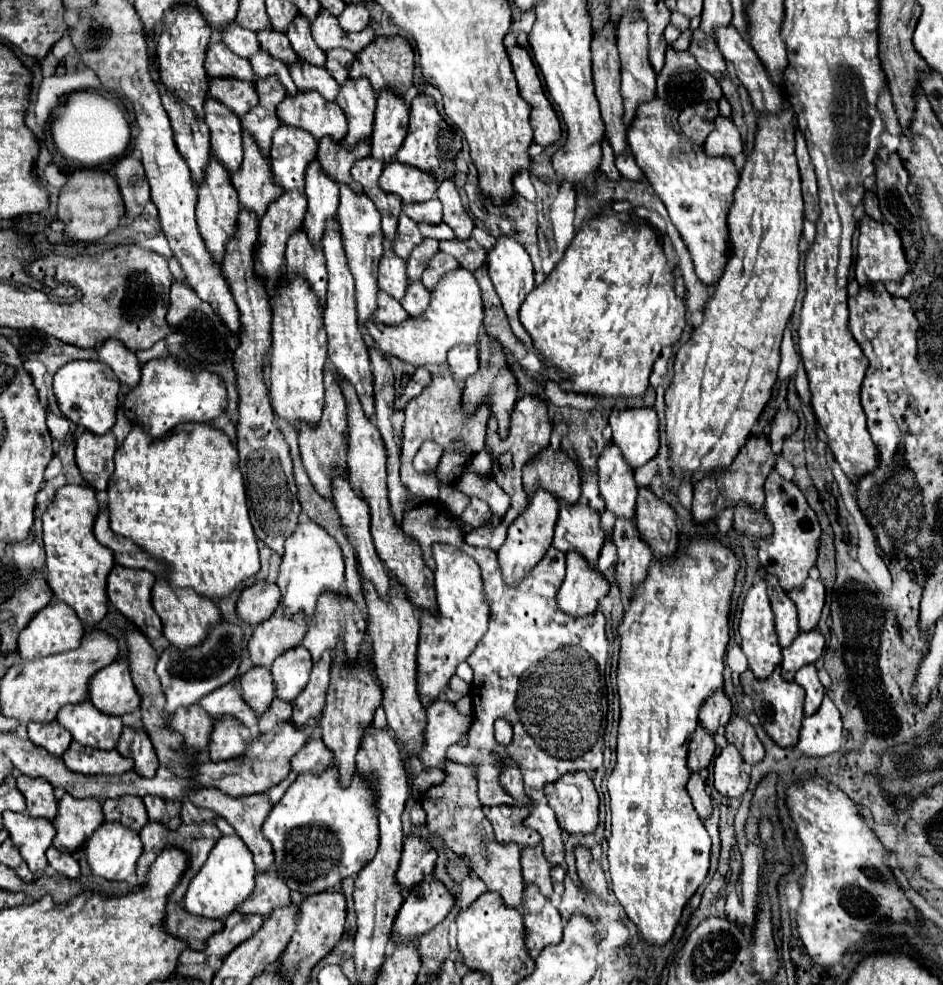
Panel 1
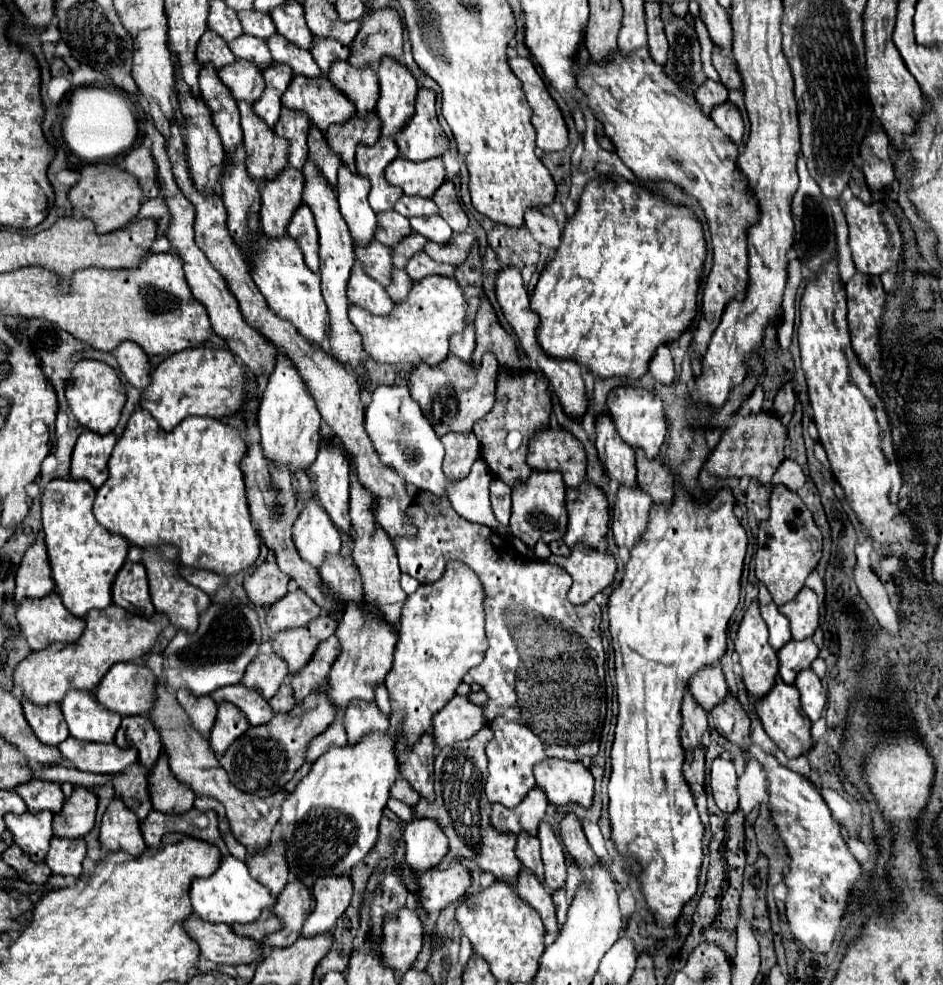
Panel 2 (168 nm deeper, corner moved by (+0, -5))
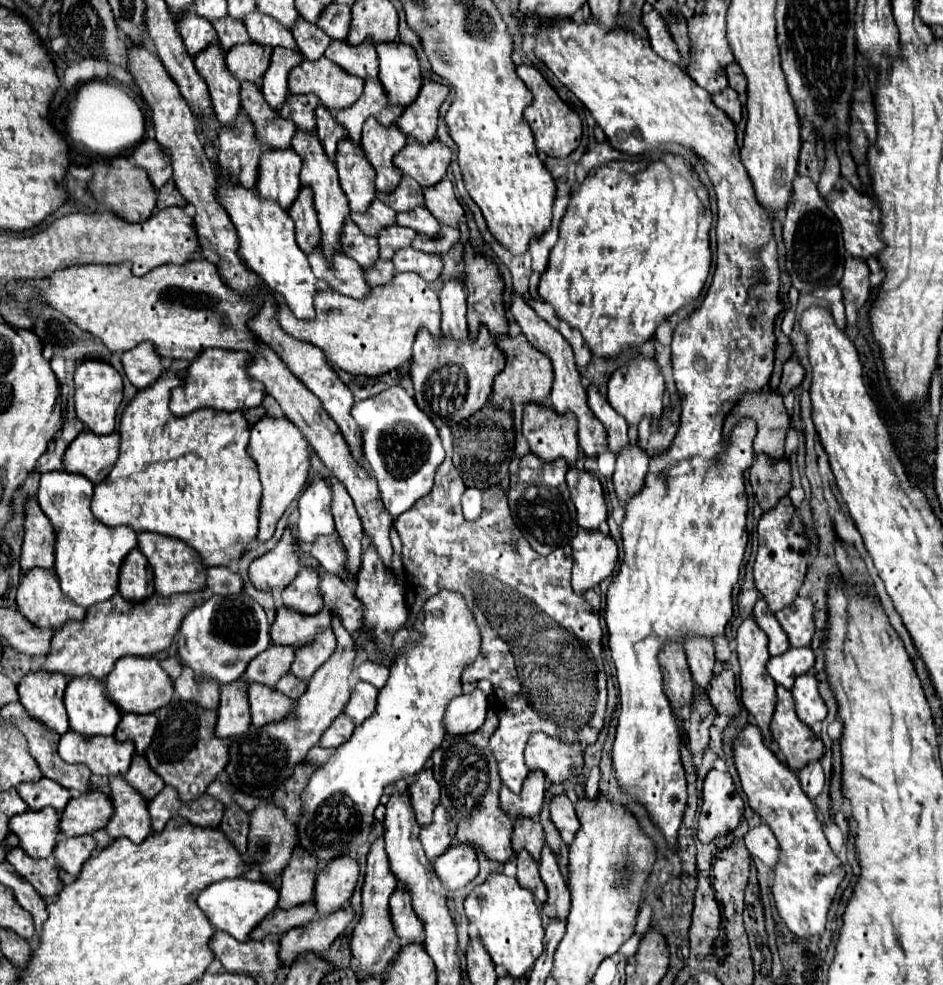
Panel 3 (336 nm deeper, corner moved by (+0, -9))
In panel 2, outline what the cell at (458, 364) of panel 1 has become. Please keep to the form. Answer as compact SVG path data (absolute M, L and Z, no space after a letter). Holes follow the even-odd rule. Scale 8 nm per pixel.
M467 321L465 331L451 335L449 345L451 345L451 353L453 353L453 355L457 355L457 357L461 357L461 359L465 359L465 361L467 361L467 359L471 361L471 353L473 353L473 349L475 349L475 331L473 331L473 323Z

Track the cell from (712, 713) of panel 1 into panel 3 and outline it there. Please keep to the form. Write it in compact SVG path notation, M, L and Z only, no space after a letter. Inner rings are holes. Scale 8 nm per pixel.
M689 639L685 643L685 653L695 687L707 693L715 667L715 645L709 639Z

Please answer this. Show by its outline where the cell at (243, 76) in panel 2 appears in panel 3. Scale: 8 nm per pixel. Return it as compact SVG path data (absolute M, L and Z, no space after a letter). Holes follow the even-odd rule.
M251 43L251 47L233 47L225 55L225 63L229 73L239 81L257 83L269 69L269 57L271 51L263 51L263 47L255 47L255 43Z

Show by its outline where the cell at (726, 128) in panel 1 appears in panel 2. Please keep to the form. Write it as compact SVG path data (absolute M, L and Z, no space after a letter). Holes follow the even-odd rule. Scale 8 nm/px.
M731 101L721 103L719 107L715 107L715 111L711 111L711 119L715 121L715 125L725 135L729 135L735 143L741 143L741 137L743 137L743 119L739 115L739 109Z

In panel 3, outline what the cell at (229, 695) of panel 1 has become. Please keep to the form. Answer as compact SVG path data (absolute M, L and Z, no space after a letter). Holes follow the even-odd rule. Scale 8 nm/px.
M249 683L247 697L249 697L251 717L255 727L273 723L275 719L283 719L283 715L287 715L295 705L291 699L279 695L279 691L273 691L259 683Z

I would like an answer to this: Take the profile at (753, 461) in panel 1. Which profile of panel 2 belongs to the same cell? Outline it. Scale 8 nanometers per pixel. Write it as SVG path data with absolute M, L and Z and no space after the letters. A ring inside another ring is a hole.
M759 411L747 417L735 417L723 431L717 447L705 461L699 481L703 489L711 489L717 477L755 477L761 485L769 485L773 473L785 459L785 439L787 427L779 421L775 413Z

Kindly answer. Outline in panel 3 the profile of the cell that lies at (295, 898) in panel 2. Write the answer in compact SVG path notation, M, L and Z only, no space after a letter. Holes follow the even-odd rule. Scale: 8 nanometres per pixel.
M295 847L291 863L281 875L283 885L279 889L281 897L277 907L291 909L297 905L305 905L313 901L313 883L315 883L315 857L307 855L307 851L299 851Z

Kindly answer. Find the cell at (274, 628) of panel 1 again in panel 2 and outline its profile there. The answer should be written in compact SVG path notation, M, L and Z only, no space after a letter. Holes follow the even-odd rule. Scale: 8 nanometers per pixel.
M295 589L269 607L267 625L273 633L291 627L305 627L309 621L319 617L319 613L321 607L311 597L303 595L303 591Z

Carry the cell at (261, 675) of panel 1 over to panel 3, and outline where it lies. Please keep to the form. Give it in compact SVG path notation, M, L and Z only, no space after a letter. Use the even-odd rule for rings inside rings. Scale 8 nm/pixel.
M269 645L267 651L263 651L263 655L259 655L259 659L251 661L251 667L247 667L245 671L245 679L249 683L261 683L267 687L275 687L277 681L289 671L295 653L291 651L291 647L283 647L283 645Z

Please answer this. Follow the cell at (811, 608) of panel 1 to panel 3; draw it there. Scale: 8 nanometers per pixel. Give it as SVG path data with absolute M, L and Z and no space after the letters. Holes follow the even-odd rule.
M797 597L789 607L781 609L777 621L785 629L791 647L807 647L815 635L813 623L813 603L809 597Z

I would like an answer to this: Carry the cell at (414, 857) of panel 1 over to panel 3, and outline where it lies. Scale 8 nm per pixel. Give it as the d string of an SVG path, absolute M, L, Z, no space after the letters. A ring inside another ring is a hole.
M439 805L435 809L433 823L429 827L421 827L421 833L419 833L419 841L429 861L435 861L449 849L453 833L455 833L455 827L447 823L447 811L443 811L443 807Z

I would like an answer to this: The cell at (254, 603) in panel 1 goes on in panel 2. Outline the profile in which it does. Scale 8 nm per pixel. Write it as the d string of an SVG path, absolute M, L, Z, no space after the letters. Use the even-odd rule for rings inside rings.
M271 555L245 579L245 591L255 605L273 605L287 593L287 575L275 567Z

